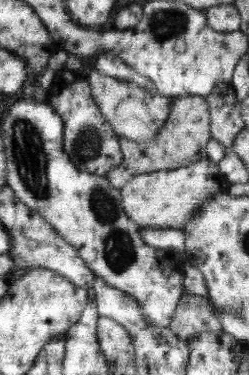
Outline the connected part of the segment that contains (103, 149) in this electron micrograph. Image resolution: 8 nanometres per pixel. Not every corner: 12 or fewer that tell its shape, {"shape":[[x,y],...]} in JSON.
{"shape":[[63,68],[47,101],[64,151],[105,177],[123,160],[119,136],[86,75]]}

